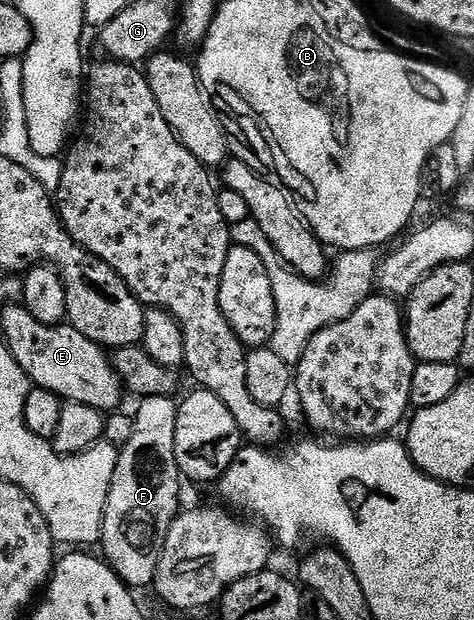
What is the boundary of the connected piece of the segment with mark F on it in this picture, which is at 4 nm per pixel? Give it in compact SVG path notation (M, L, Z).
M145 396L138 401L139 409L134 409L133 435L129 442L119 449L117 470L113 470L113 482L109 486L109 498L105 502L103 515L102 555L111 569L132 590L150 589L155 582L159 555L165 546L169 526L181 511L179 505L179 484L181 477L175 453L175 431L177 430L178 403L169 396Z

